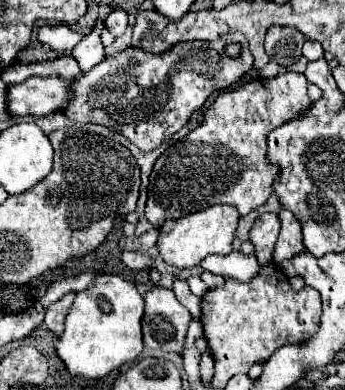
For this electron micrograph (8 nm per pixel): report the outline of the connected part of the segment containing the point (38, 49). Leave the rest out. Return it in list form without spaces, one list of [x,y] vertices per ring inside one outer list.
[[[38,20],[38,21],[35,22],[35,25],[34,25],[34,27],[33,27],[33,31],[32,31],[32,34],[31,34],[31,41],[30,41],[29,46],[28,46],[27,48],[21,50],[21,51],[19,52],[19,54],[18,54],[17,61],[18,61],[19,63],[27,64],[27,63],[35,63],[35,62],[41,62],[41,61],[53,61],[53,60],[55,60],[55,59],[57,59],[57,58],[59,57],[54,51],[51,50],[51,48],[50,48],[48,45],[43,44],[43,43],[39,42],[39,40],[38,40],[38,31],[39,31],[39,29],[40,29],[42,26],[44,26],[44,25],[46,25],[46,24],[48,24],[48,25],[53,25],[53,24],[55,24],[55,23],[49,24],[49,21],[45,21],[45,20]]]

